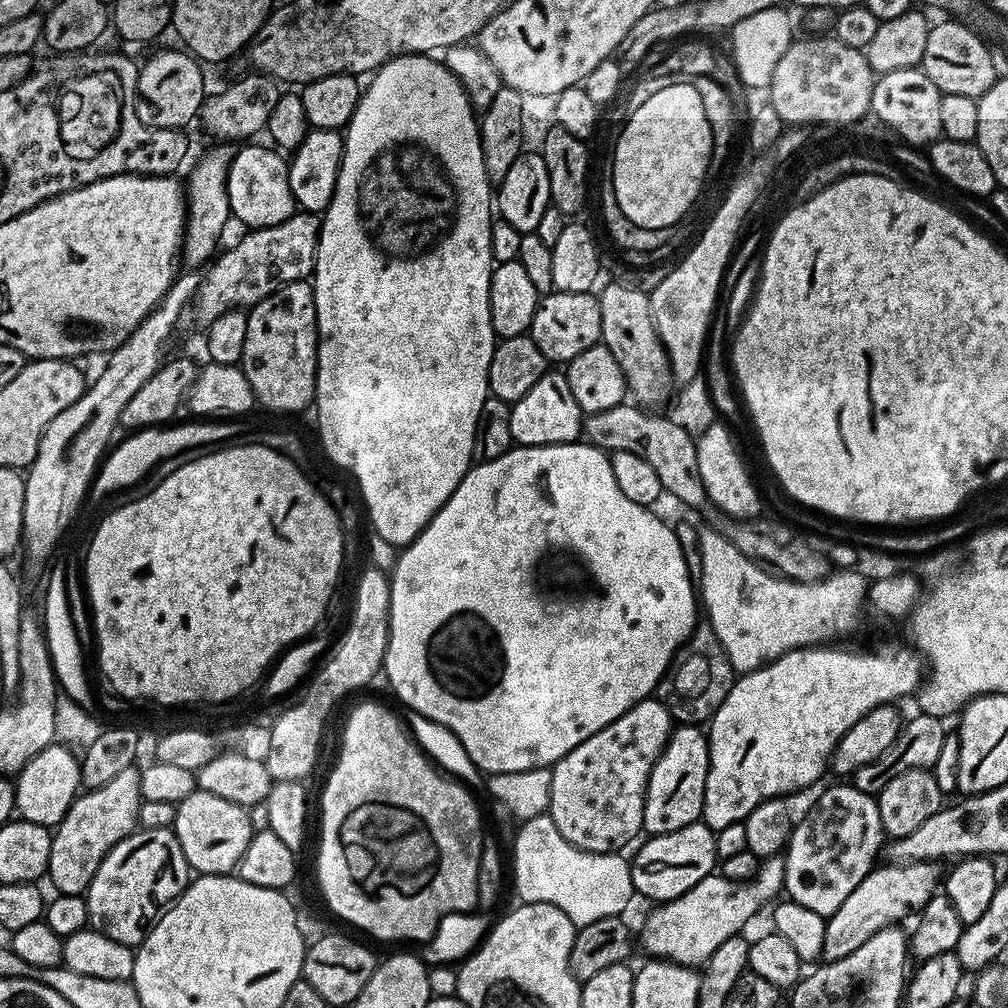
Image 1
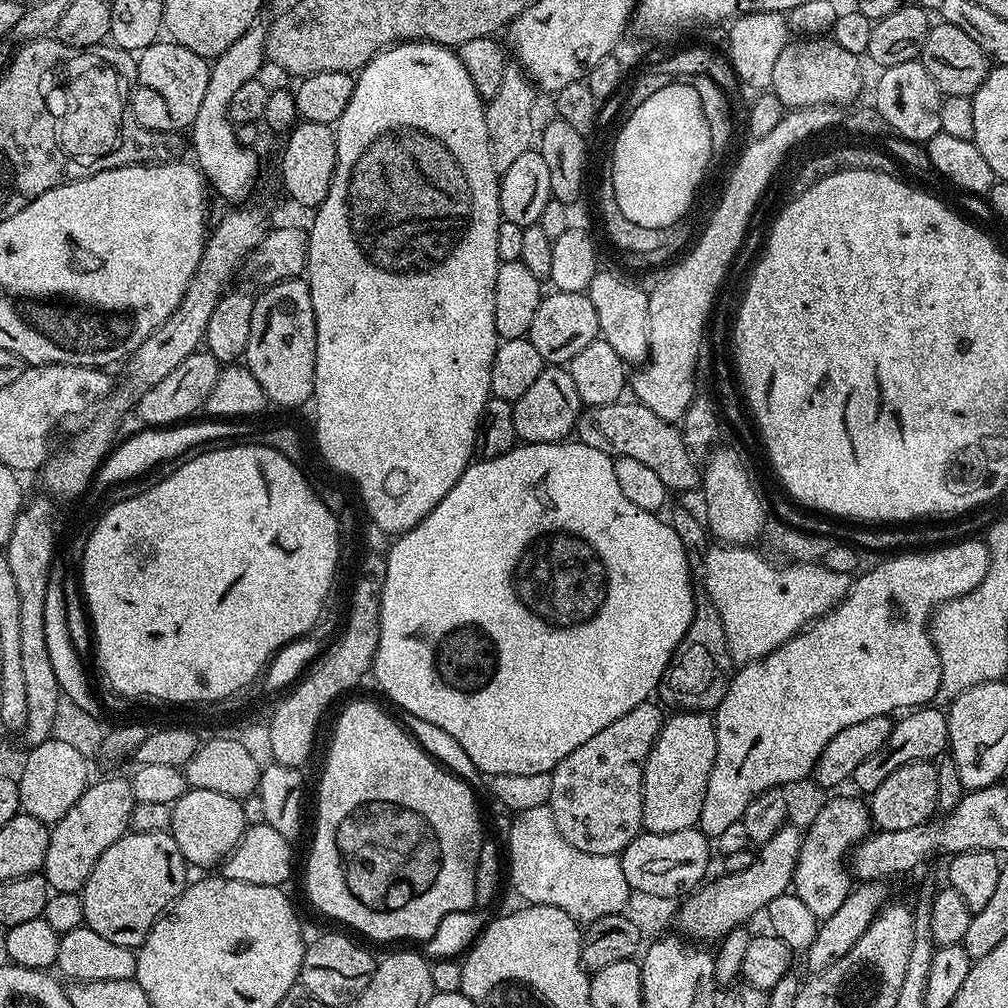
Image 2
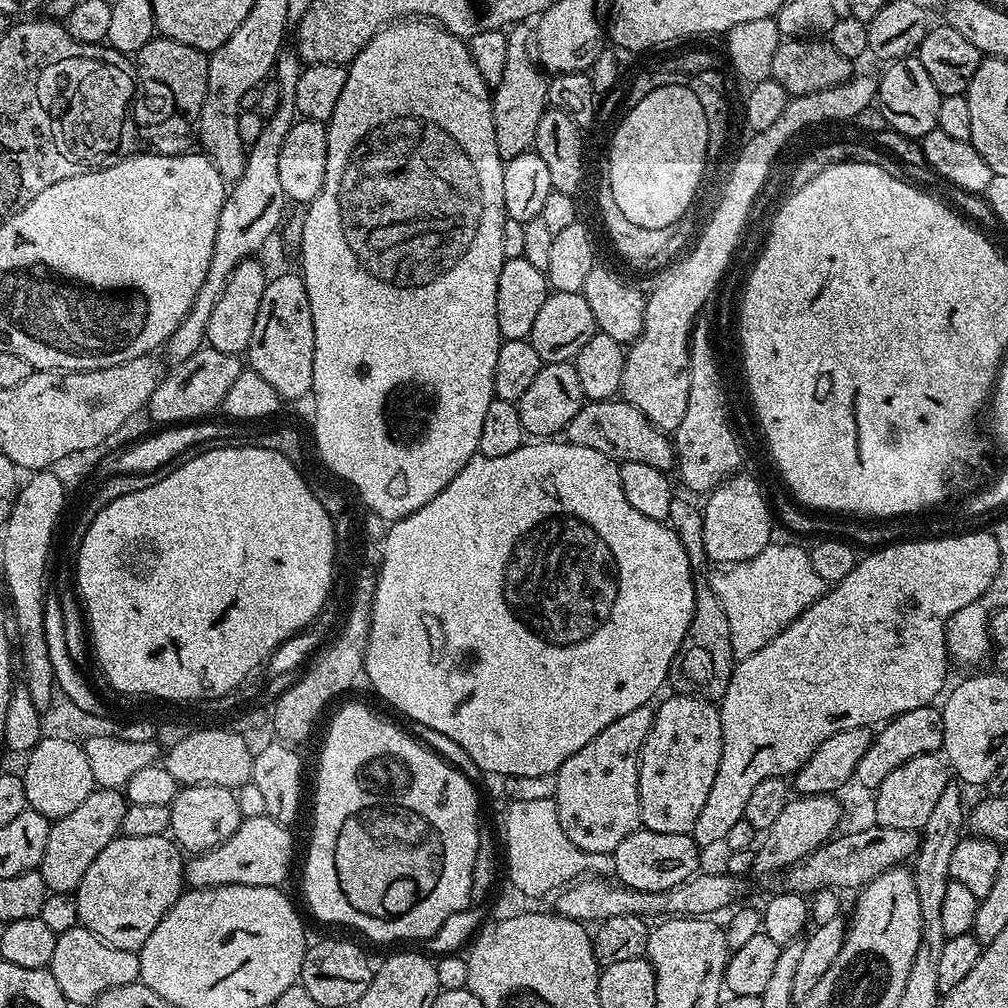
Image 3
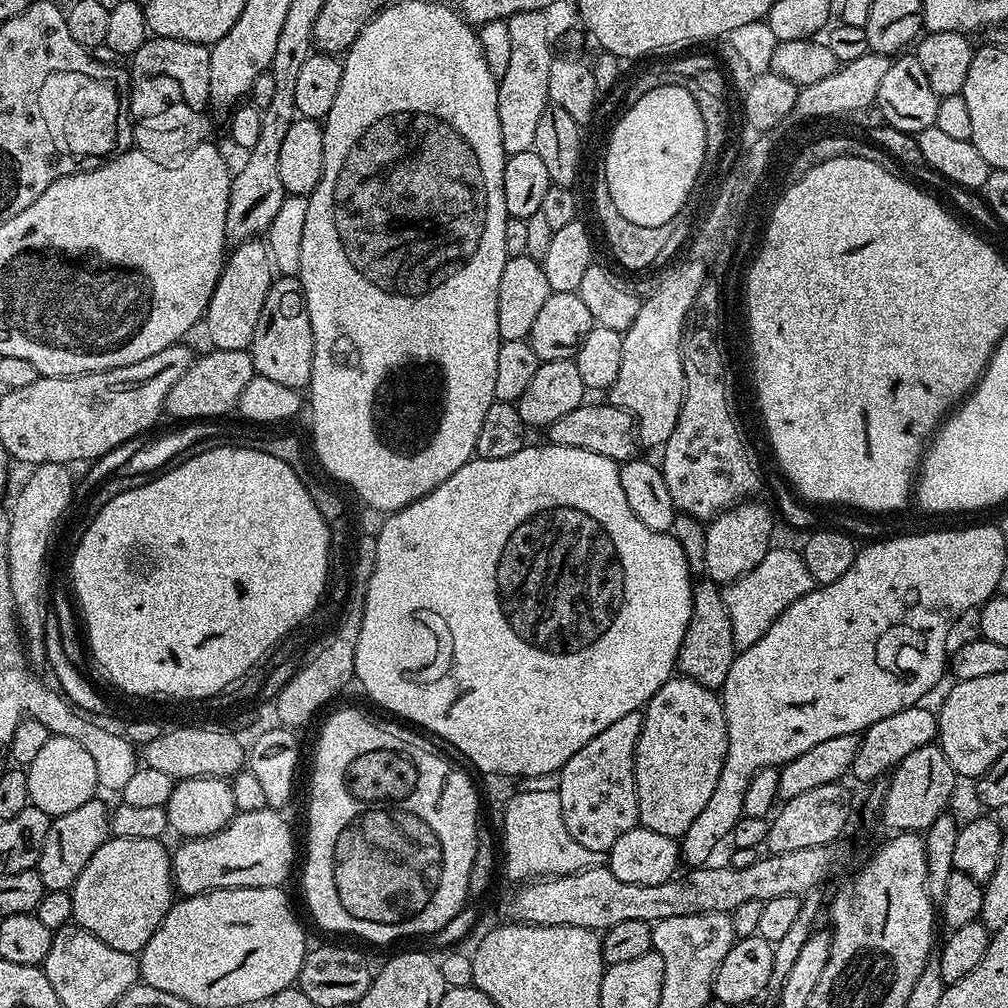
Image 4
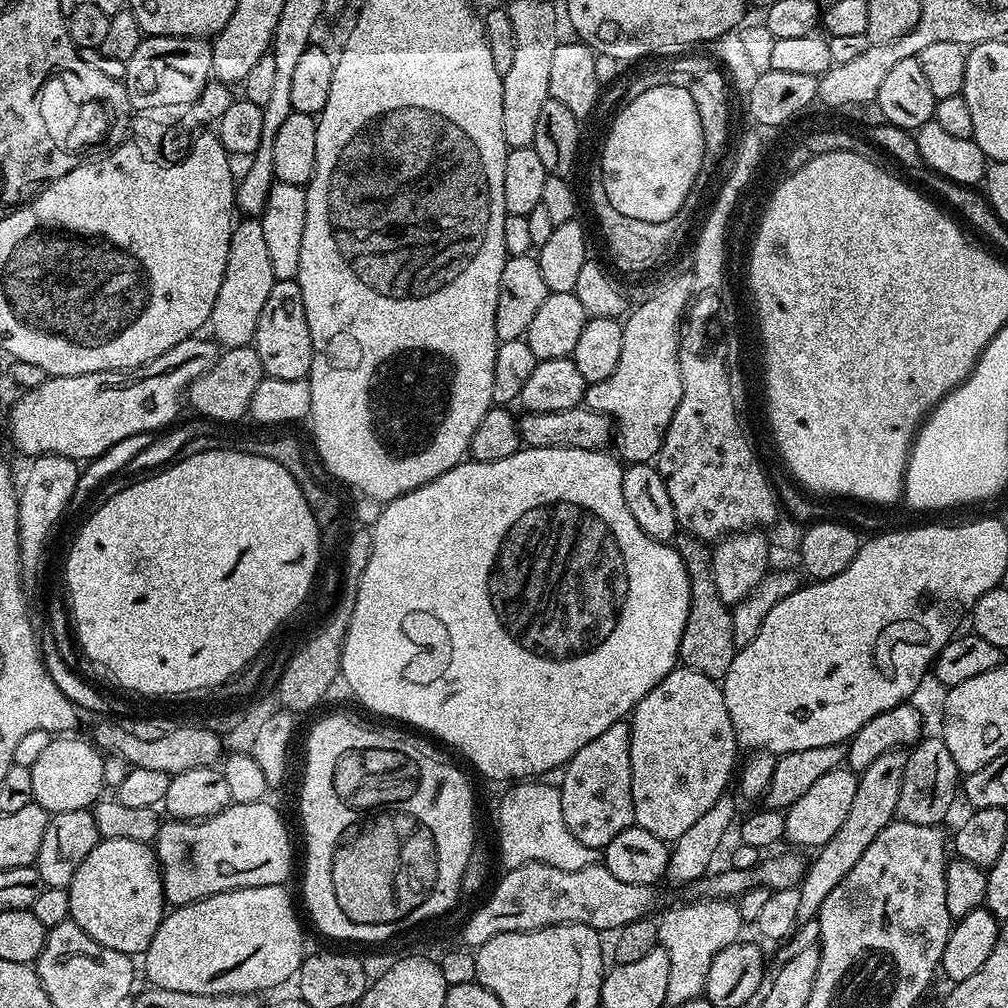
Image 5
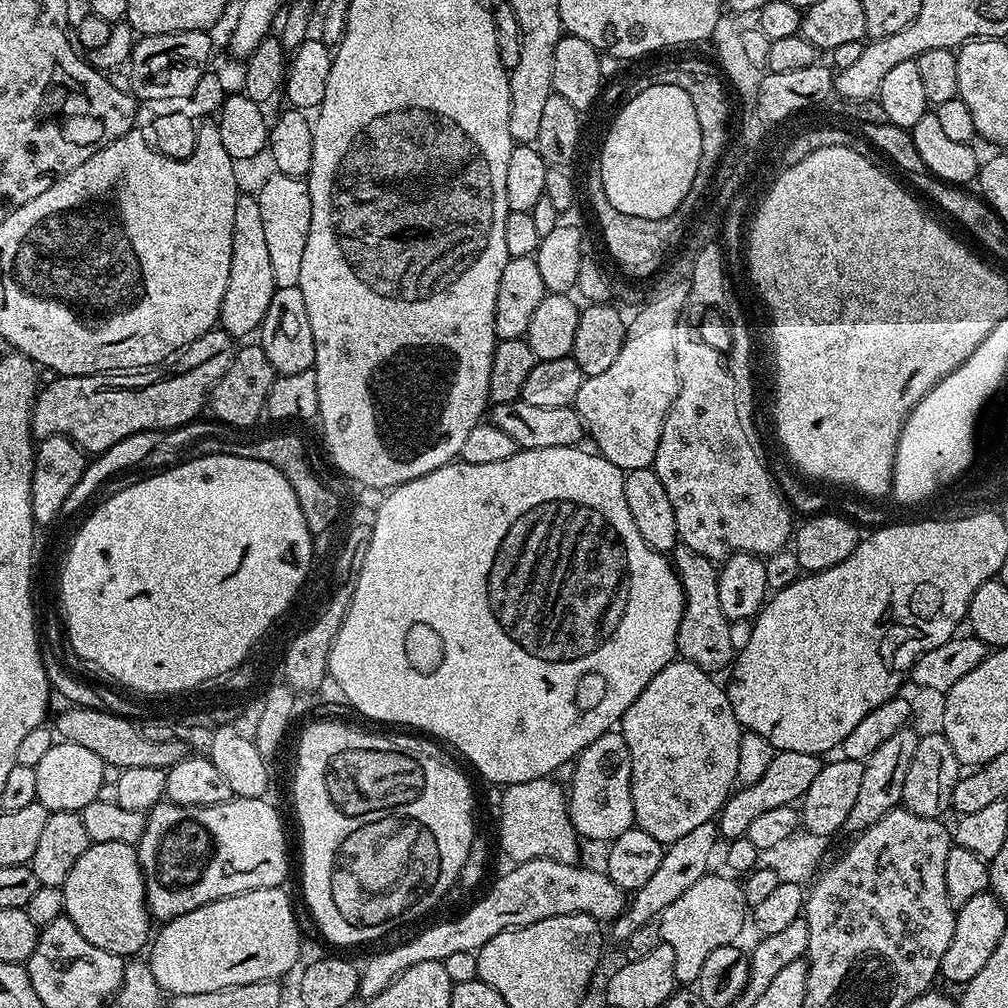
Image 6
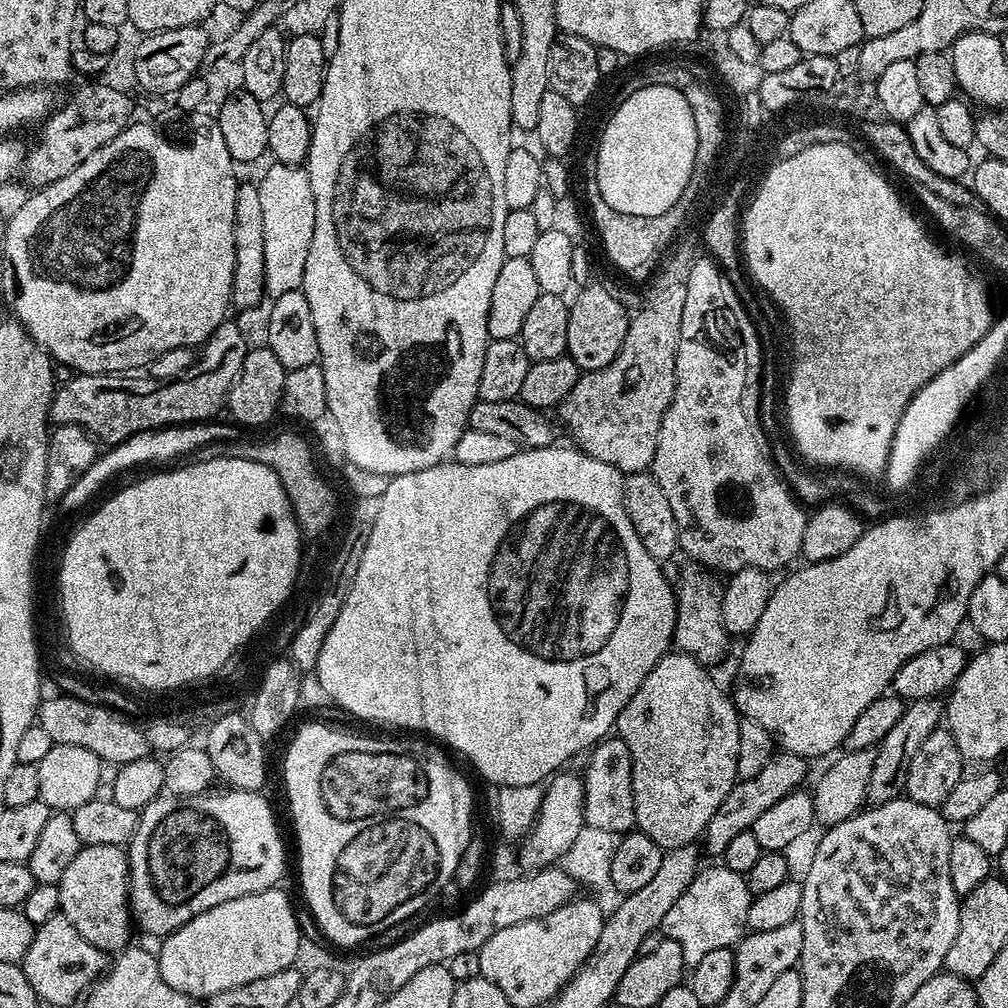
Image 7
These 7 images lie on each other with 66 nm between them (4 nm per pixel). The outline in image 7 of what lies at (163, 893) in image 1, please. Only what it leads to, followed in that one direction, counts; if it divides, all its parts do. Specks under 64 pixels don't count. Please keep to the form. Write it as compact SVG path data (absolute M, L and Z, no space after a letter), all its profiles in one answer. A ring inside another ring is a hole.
M83 845L74 862L66 866L58 887L60 911L74 922L74 930L90 946L98 946L105 954L123 952L129 947L134 921L128 903L128 854L123 847Z

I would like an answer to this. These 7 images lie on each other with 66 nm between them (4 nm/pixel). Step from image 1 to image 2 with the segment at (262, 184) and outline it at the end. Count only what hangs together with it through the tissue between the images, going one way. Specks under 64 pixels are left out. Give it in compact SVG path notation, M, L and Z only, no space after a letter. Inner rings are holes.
M253 26L246 34L242 34L242 38L238 38L238 42L234 42L234 46L230 46L230 50L226 50L221 56L215 57L210 64L210 82L206 82L206 94L202 98L202 106L198 106L198 118L194 118L190 129L190 148L196 151L194 157L195 163L204 174L205 181L214 189L224 200L229 200L229 205L239 206L249 199L248 196L252 192L252 187L256 184L256 175L260 172L260 160L255 156L252 148L244 148L236 141L236 129L232 118L229 116L229 108L231 99L246 82L257 79L261 75L260 67L266 64L264 55L264 37L265 29L260 26Z

